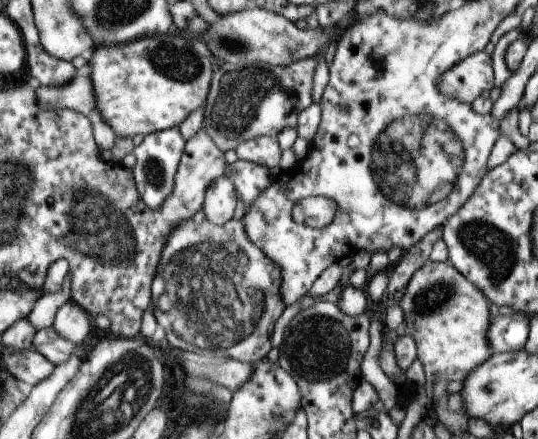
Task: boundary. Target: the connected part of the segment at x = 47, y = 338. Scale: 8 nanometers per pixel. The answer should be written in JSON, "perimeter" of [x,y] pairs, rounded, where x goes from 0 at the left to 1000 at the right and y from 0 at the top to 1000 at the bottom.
{"perimeter":[[[97,745],[67,752],[59,768],[58,797],[74,804],[86,822],[93,822],[100,834],[126,822],[138,790],[141,790],[141,781],[115,772]]]}

